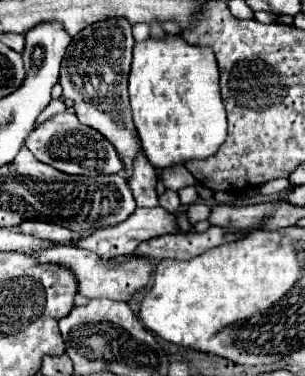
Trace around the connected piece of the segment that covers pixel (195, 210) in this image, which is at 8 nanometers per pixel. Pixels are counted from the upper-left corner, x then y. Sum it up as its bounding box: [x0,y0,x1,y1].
[186,204,212,230]

